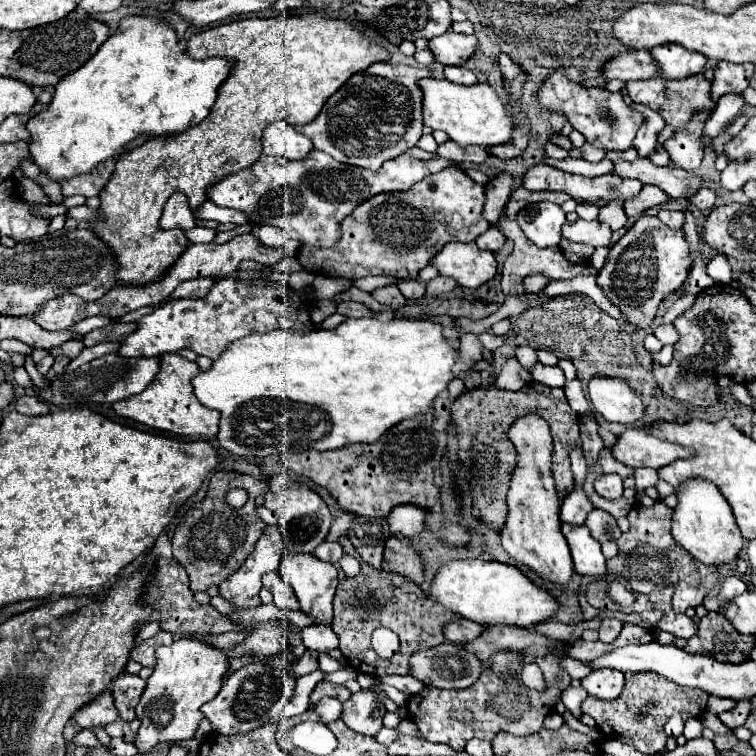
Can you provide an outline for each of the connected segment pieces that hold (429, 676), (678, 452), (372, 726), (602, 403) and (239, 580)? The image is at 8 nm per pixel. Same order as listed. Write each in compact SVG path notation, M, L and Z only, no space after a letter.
M443 642L439 646L413 652L409 658L409 674L433 688L467 688L481 674L481 662L467 650Z
M627 428L619 434L617 442L611 446L611 454L617 462L631 468L661 468L675 458L689 458L691 450L663 442L651 434L647 428Z
M361 690L353 694L347 702L343 702L341 710L341 720L355 732L365 734L365 736L375 736L383 724L385 708L375 700L371 690Z
M591 378L589 400L593 410L607 422L631 424L637 422L645 412L637 392L623 378Z
M269 526L259 538L251 558L243 562L243 566L227 578L227 582L219 584L219 596L237 606L239 610L261 606L259 590L261 590L261 576L273 570L279 570L283 558L283 542L279 534L269 534Z

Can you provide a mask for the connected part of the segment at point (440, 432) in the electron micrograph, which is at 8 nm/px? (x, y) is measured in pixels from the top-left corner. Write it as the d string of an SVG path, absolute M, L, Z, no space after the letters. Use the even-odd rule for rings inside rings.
M443 390L431 404L431 410L415 418L403 420L385 432L373 444L351 444L337 450L297 452L283 456L283 470L311 478L315 484L327 488L339 506L357 516L385 518L395 506L413 504L423 510L435 510L439 504L439 490L433 484L441 454L447 446L447 426L451 420L449 392Z

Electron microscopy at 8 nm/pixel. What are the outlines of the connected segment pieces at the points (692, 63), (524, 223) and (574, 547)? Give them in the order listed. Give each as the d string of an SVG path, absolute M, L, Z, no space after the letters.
M679 44L655 46L651 50L651 54L661 66L659 76L665 80L681 80L681 78L695 76L695 74L703 72L703 68L707 64L707 58L703 54L691 52Z
M537 202L531 206L525 206L517 222L525 236L539 248L557 246L561 240L561 226L565 224L565 214L561 206L551 202Z
M561 526L563 536L571 546L573 568L581 576L603 578L605 576L605 556L601 554L601 544L591 536L587 526Z

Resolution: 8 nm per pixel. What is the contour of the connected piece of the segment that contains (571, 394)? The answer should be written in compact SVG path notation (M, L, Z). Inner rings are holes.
M579 378L571 380L571 382L565 382L565 396L567 396L567 402L569 406L577 412L577 414L585 414L589 410L589 402L581 390L581 382Z

